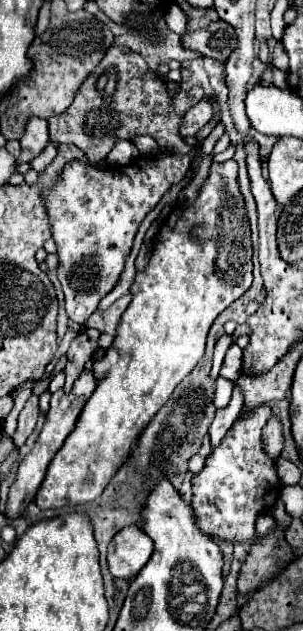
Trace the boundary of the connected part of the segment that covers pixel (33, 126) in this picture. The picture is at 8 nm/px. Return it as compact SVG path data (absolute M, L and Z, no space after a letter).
M38 117L30 119L26 125L26 135L20 139L20 145L22 145L20 163L30 163L34 157L38 157L44 151L48 143L50 143L48 123Z

